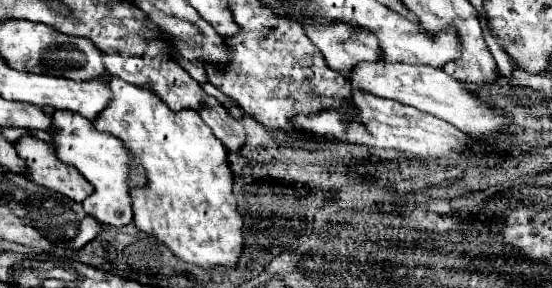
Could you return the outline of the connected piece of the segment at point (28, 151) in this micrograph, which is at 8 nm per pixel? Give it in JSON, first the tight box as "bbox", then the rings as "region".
{"bbox":[16,137,94,201],"region":[[[22,137],[16,141],[18,155],[26,161],[26,177],[50,191],[62,193],[72,201],[84,201],[94,187],[70,165],[56,157],[56,149],[36,137]]]}

